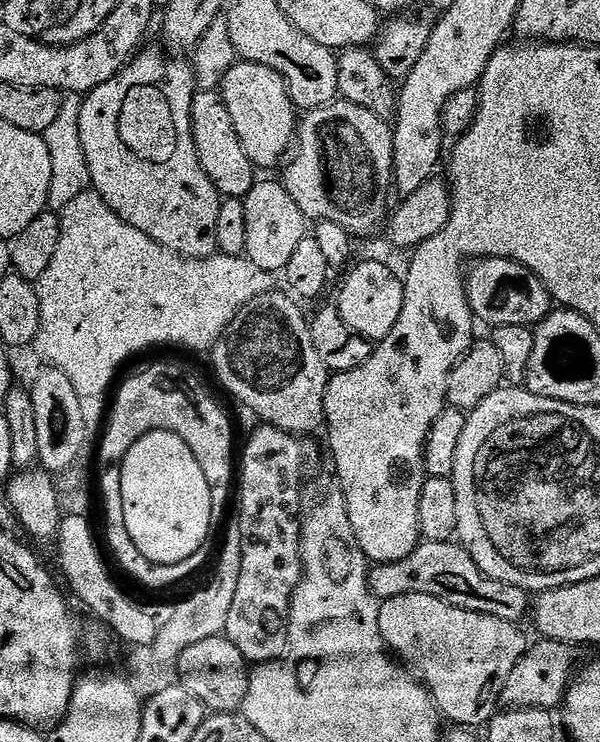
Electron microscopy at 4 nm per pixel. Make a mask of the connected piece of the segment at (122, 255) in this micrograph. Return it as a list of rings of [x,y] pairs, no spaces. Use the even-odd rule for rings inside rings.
[[[89,190],[78,194],[70,206],[66,206],[64,211],[59,213],[62,234],[58,238],[58,250],[54,253],[54,262],[50,262],[46,274],[35,281],[38,302],[40,303],[40,325],[36,335],[35,349],[47,359],[45,360],[51,367],[58,368],[66,374],[66,378],[73,383],[74,390],[83,400],[90,400],[102,395],[110,386],[115,378],[120,366],[130,357],[152,348],[155,344],[181,344],[184,348],[193,348],[196,352],[207,353],[216,347],[216,343],[228,331],[234,319],[241,310],[248,305],[254,298],[262,294],[273,291],[273,273],[266,270],[258,270],[254,262],[250,262],[247,256],[208,256],[205,260],[195,260],[189,256],[180,256],[177,252],[171,252],[169,248],[163,248],[154,238],[142,234],[134,226],[130,226],[94,190]]]

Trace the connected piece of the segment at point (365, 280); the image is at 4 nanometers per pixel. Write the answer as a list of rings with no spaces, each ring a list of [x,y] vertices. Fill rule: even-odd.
[[[364,260],[354,268],[347,273],[349,276],[340,288],[338,307],[342,322],[346,322],[346,326],[350,326],[350,330],[354,330],[359,336],[379,342],[386,338],[386,334],[390,334],[390,330],[394,330],[402,314],[404,281],[399,275],[395,276],[380,260]]]

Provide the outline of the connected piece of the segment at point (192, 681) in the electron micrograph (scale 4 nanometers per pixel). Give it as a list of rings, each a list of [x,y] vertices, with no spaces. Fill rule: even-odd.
[[[227,636],[205,638],[195,646],[182,650],[178,667],[179,683],[187,692],[194,694],[194,698],[201,700],[209,713],[235,713],[243,705],[248,693],[250,665],[244,659],[242,650],[238,650],[238,646],[234,646],[234,642],[230,642]]]

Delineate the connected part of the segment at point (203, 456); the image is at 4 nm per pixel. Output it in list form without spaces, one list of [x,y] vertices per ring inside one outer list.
[[[156,364],[153,368],[148,368],[145,372],[140,372],[137,376],[132,376],[120,389],[116,392],[116,401],[112,404],[112,413],[108,416],[108,425],[104,428],[104,437],[100,440],[100,456],[105,460],[104,464],[108,466],[116,466],[124,459],[124,455],[130,450],[130,446],[134,446],[134,442],[138,442],[138,438],[142,438],[147,432],[157,432],[158,430],[166,430],[181,436],[186,442],[186,446],[190,446],[190,450],[194,450],[194,458],[198,458],[198,466],[202,466],[202,474],[206,474],[206,482],[210,482],[210,488],[216,488],[216,501],[212,504],[212,516],[230,516],[230,505],[224,501],[224,496],[234,496],[234,456],[232,460],[232,424],[228,421],[228,416],[222,409],[216,405],[216,400],[212,397],[212,392],[199,380],[196,376],[191,376],[188,372],[175,372],[168,364]]]

